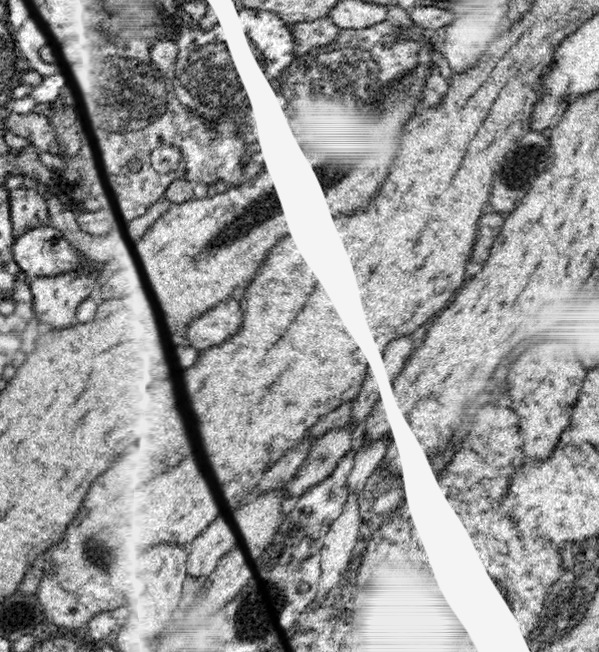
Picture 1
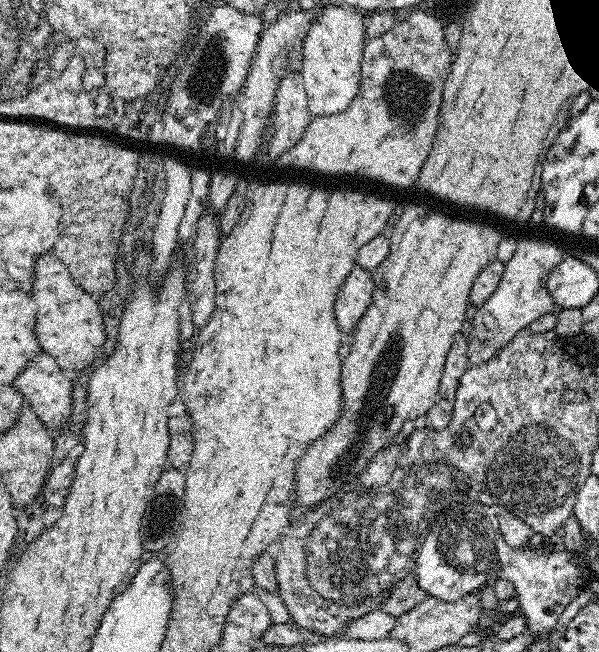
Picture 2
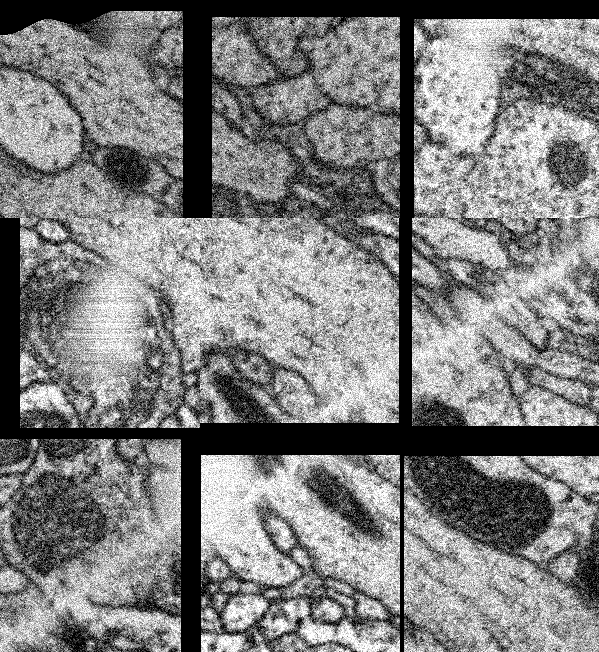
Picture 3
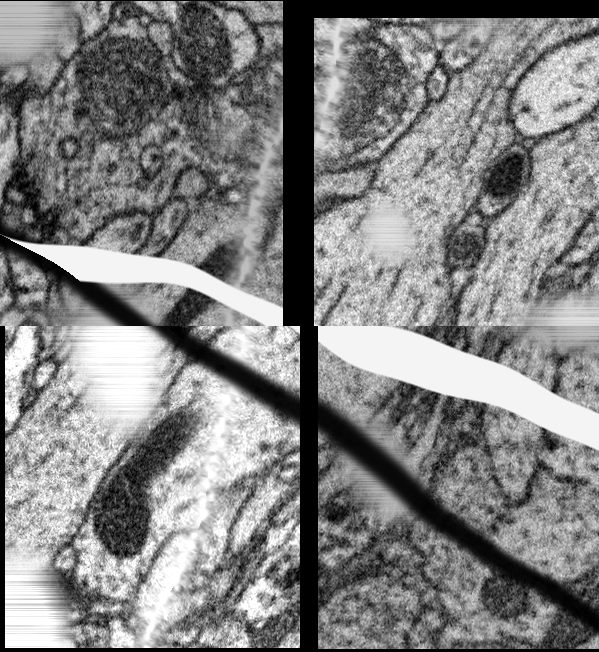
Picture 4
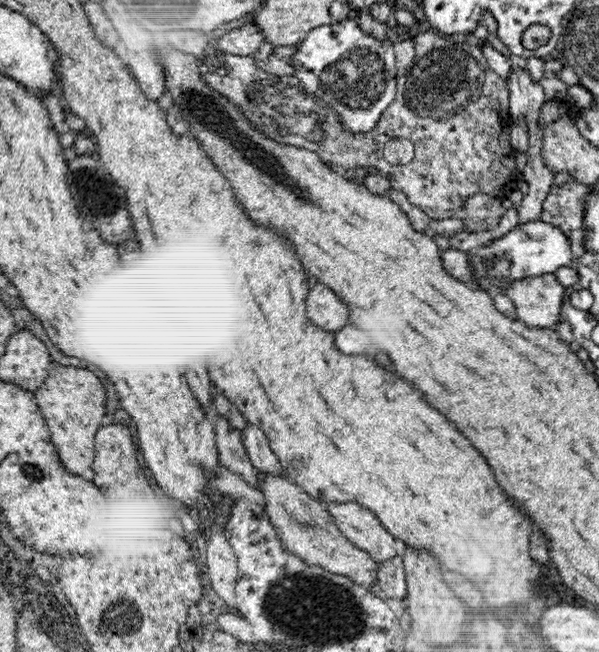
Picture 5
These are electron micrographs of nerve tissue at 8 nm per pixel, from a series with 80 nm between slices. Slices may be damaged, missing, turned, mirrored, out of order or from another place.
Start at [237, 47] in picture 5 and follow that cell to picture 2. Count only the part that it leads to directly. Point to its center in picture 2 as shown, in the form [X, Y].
[375, 626]

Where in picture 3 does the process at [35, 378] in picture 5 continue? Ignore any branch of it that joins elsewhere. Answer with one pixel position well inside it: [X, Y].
[285, 100]

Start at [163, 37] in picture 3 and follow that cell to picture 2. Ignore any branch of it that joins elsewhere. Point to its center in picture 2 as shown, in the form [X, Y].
[20, 456]

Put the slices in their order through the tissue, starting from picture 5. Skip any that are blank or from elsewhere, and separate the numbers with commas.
5, 1, 2, 4, 3

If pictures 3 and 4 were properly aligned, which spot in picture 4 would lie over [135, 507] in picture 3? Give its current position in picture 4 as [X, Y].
[124, 186]

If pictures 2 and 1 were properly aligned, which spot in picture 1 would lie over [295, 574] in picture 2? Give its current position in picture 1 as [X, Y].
[398, 73]

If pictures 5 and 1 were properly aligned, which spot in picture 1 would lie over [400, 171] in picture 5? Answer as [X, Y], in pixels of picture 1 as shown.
[163, 179]

